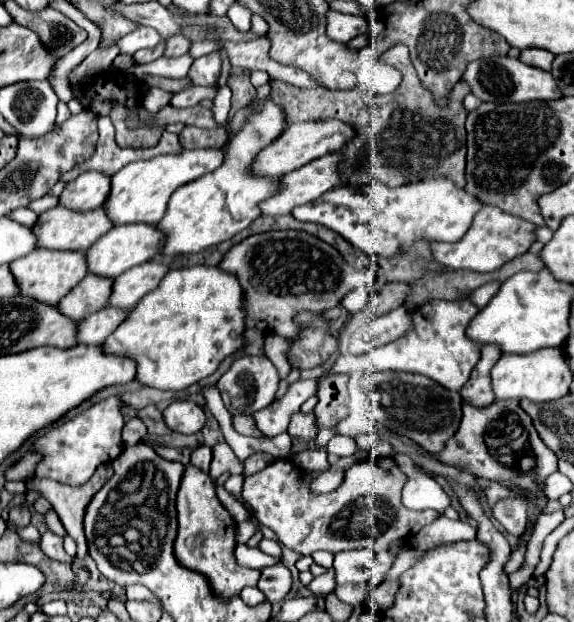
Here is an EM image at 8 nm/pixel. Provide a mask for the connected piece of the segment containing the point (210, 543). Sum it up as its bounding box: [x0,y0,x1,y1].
[175,466,259,602]

